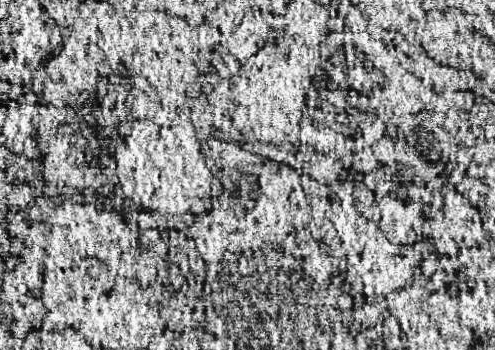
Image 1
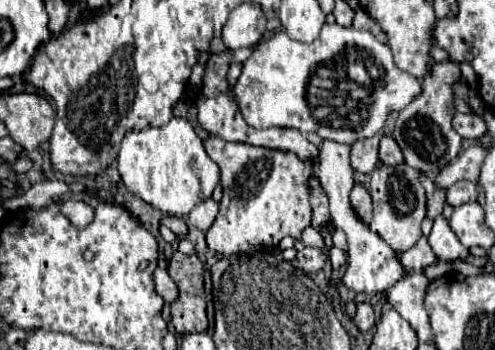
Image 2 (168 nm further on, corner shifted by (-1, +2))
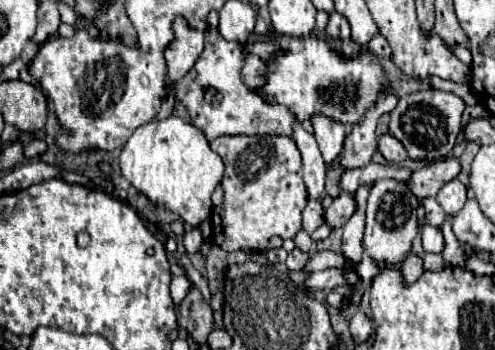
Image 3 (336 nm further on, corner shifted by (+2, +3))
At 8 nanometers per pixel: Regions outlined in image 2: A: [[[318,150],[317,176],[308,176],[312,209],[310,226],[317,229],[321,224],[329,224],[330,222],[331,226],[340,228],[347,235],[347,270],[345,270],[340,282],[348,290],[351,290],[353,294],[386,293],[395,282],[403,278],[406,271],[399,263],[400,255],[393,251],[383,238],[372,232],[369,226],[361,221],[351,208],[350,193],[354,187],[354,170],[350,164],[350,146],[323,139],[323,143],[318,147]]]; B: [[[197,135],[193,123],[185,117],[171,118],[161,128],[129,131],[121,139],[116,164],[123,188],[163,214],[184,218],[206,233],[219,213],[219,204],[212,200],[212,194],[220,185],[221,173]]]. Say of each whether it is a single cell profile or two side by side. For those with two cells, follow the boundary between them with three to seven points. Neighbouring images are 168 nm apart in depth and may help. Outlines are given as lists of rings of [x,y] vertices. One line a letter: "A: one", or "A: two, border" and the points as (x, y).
A: two, border (318, 176), (318, 182), (328, 201), (330, 221)
B: two, border (211, 198), (203, 199), (185, 218)

